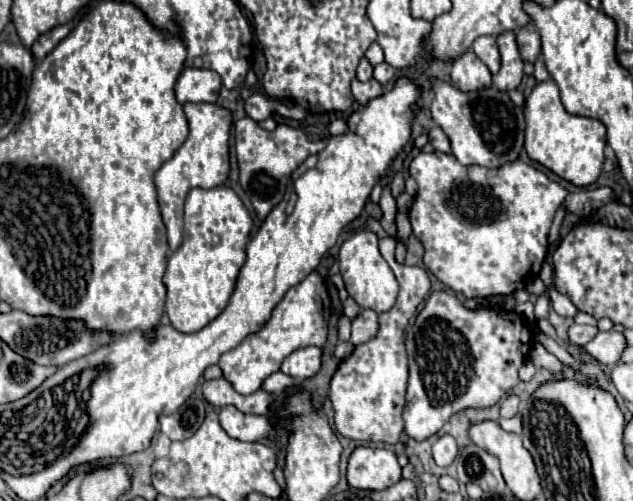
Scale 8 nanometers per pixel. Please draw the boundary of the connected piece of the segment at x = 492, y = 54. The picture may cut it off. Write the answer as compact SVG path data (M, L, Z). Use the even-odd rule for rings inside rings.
M479 36L473 42L473 52L487 64L487 68L491 70L491 74L499 72L501 58L499 58L499 48L497 48L495 36Z

